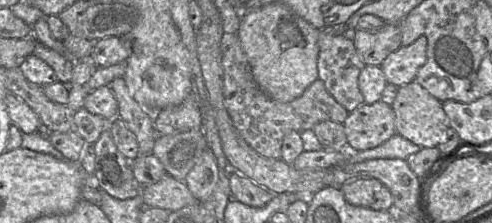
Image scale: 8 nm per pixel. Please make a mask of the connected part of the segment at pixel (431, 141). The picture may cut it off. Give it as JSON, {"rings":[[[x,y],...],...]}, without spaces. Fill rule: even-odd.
{"rings":[[[416,81],[398,88],[397,96],[391,107],[395,113],[397,134],[421,148],[437,147],[450,128],[450,120],[443,110],[442,102],[432,96]]]}

